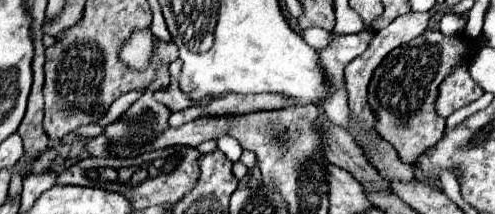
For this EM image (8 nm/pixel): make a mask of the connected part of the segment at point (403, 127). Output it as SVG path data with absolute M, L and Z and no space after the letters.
M425 30L421 36L395 48L369 82L369 106L377 118L377 132L387 140L407 164L413 164L423 150L429 150L443 138L445 118L435 112L439 84L455 72L465 60L475 56L475 44L463 34L443 36L439 30Z

